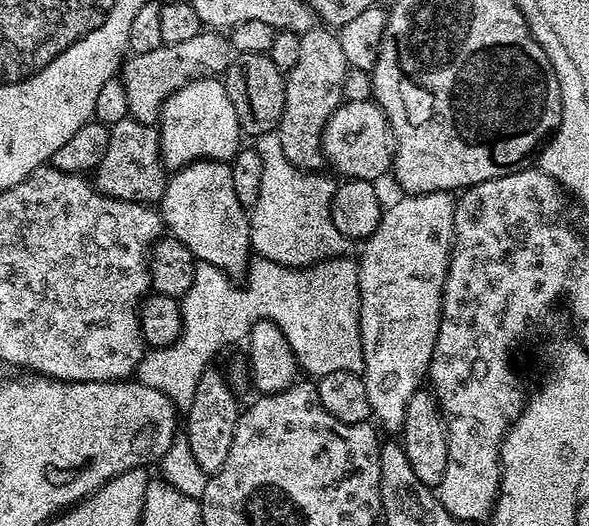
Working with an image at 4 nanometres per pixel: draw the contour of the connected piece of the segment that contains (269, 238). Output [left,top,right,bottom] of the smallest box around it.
[248,132,347,269]

